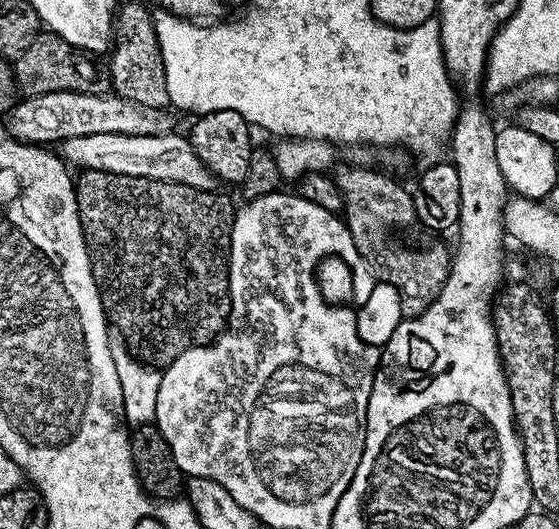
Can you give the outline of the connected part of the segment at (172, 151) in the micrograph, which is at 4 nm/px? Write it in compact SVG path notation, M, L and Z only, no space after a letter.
M170 131L161 136L89 134L81 138L65 138L57 145L57 155L64 164L75 170L112 172L118 176L149 178L212 191L217 184L216 177L203 165L201 158L197 158L190 139L186 135L175 135L174 131Z

